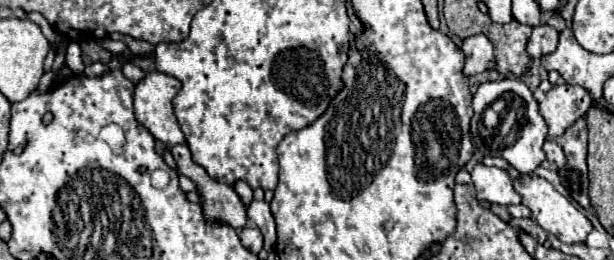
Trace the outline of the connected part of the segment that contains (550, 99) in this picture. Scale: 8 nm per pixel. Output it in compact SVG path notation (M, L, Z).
M556 85L546 93L546 99L540 103L540 115L546 119L548 137L562 137L564 131L592 105L590 93L580 85Z

